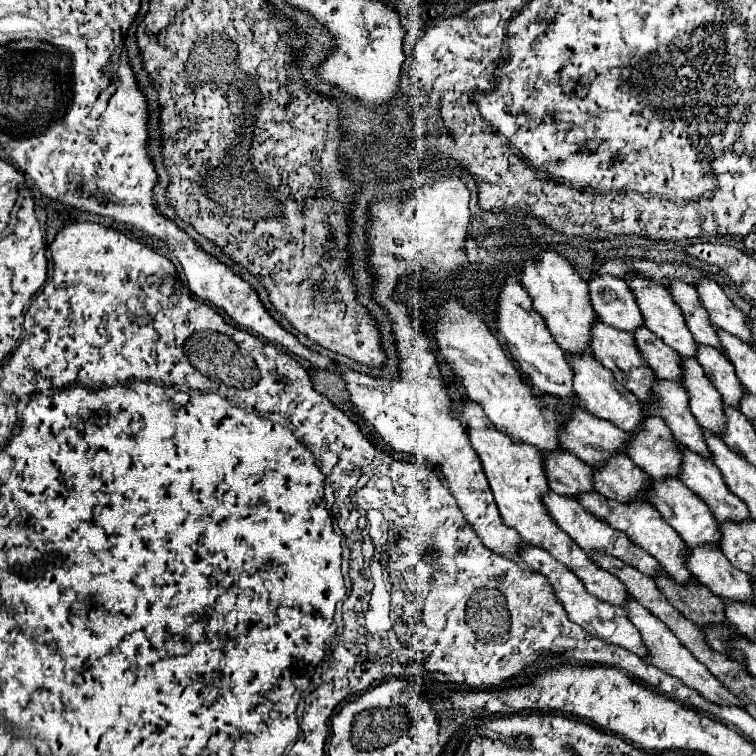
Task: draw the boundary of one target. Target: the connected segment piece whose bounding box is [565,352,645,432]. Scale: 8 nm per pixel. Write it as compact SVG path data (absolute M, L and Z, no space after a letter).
M577 352L577 354L565 354L565 358L567 358L569 366L573 368L573 392L577 396L579 406L587 408L591 414L595 414L603 420L611 420L617 428L621 428L625 432L627 432L627 428L635 428L635 420L645 418L637 396L631 394L623 384L619 384L615 380L613 372L603 368L595 360L595 356L591 356L589 352Z

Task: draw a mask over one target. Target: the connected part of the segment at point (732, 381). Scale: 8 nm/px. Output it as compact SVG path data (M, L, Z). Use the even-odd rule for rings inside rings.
M697 344L695 358L703 366L709 382L723 396L723 402L731 404L731 406L737 406L739 396L743 396L743 386L739 384L739 378L735 376L735 368L727 360L727 356L721 350L713 348L713 346Z

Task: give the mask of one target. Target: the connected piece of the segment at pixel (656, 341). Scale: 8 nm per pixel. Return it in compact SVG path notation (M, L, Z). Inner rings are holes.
M645 326L635 328L633 338L641 358L649 364L655 376L661 376L665 380L679 380L681 376L679 354L671 346L667 346L659 336L651 334Z

